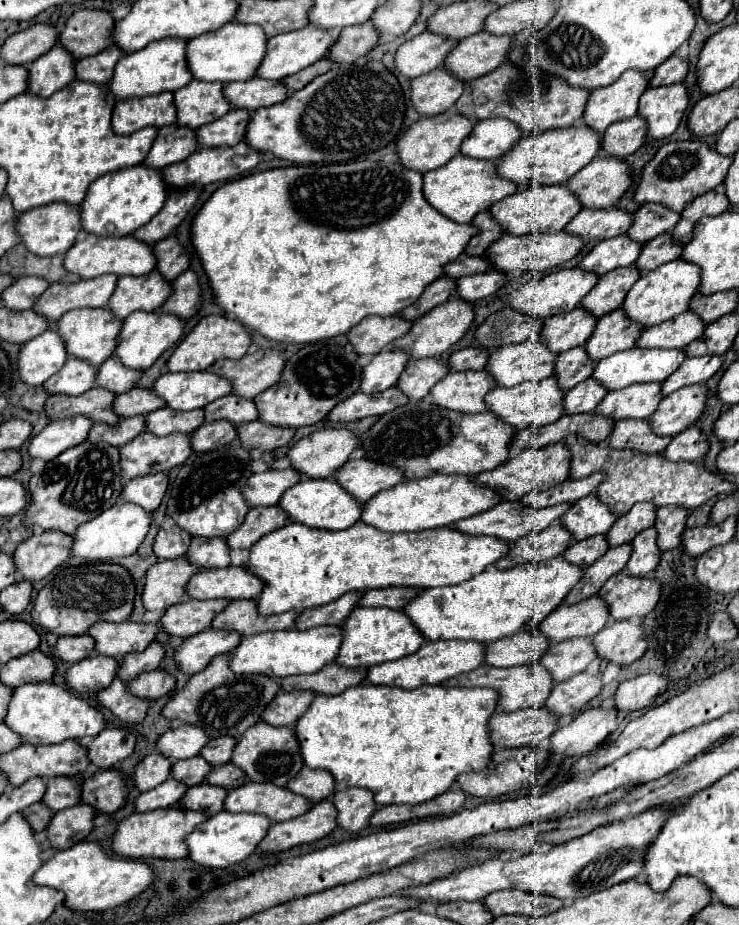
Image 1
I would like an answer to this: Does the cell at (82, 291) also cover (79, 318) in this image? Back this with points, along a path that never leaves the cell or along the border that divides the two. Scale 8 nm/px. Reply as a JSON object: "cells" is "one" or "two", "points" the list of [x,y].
{"cells":"two","points":[[54,325],[55,322],[58,322],[64,316],[64,313],[67,313],[68,311],[73,311],[74,309],[84,307],[107,307]]}

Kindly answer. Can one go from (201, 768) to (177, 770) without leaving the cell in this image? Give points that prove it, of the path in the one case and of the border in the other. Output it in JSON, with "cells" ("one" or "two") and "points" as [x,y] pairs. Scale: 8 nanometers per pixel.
{"cells":"one","points":[[193,765]]}

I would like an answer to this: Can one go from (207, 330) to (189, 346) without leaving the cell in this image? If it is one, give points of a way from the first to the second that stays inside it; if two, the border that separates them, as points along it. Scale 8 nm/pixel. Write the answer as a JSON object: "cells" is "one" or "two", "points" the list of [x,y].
{"cells":"one","points":[[193,350]]}

